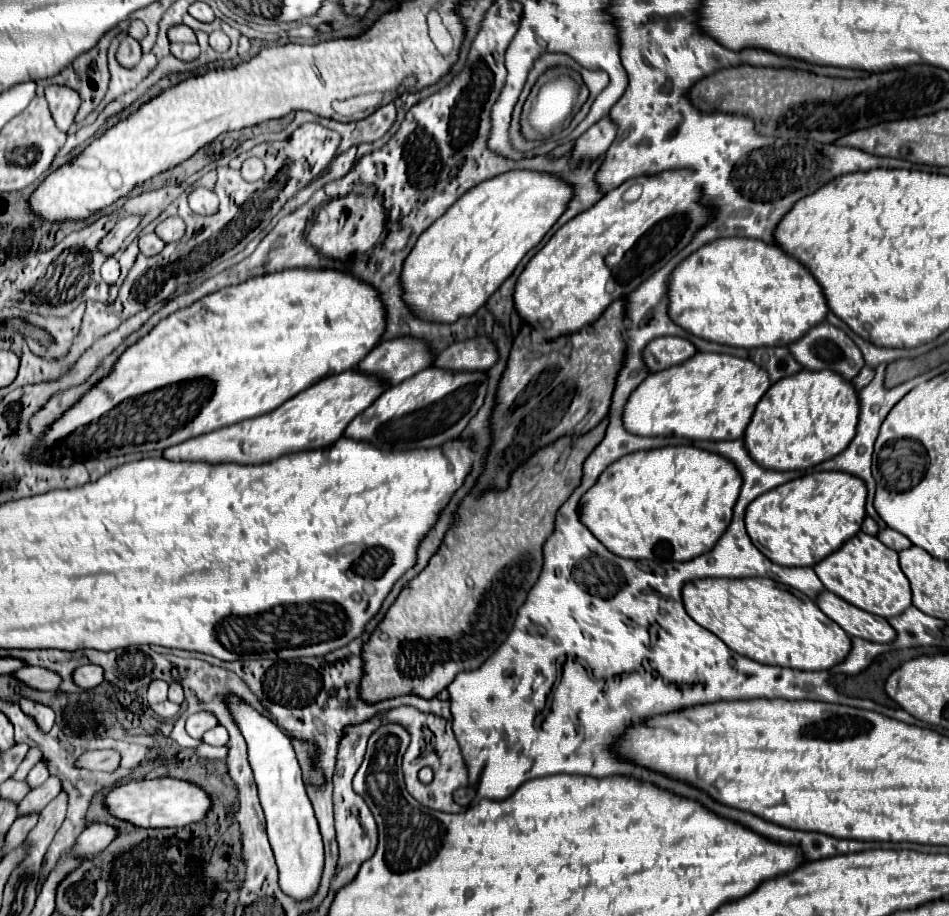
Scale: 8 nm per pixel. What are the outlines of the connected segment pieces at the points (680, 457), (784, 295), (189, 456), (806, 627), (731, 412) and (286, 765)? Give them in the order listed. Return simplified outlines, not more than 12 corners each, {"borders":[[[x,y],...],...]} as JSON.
{"borders":[[[639,450],[579,518],[615,556],[685,562],[731,522],[733,462]],[[717,238],[669,276],[709,342],[789,346],[829,308],[775,244]],[[347,370],[181,442],[173,462],[265,464],[335,444],[387,386]],[[699,578],[687,614],[761,664],[827,670],[851,638],[769,578]],[[697,352],[649,374],[637,436],[737,440],[771,386],[751,360]],[[239,696],[285,894],[315,894],[323,842],[289,736]]]}

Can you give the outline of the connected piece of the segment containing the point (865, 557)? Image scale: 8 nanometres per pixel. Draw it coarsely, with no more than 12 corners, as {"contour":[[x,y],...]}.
{"contour":[[857,532],[813,570],[883,618],[911,606],[897,552]]}

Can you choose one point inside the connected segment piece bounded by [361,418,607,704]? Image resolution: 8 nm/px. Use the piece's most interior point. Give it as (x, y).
(437, 627)

